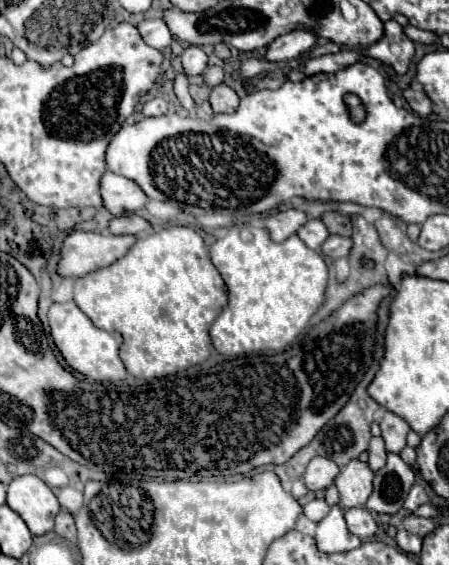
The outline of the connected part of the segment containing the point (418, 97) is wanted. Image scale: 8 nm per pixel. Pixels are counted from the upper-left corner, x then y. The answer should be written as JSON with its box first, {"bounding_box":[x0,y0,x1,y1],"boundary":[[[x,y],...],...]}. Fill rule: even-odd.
{"bounding_box":[407,91,433,117],"boundary":[[[415,91],[413,95],[407,95],[407,101],[409,101],[411,109],[415,113],[419,113],[421,117],[427,117],[433,111],[433,103],[431,103],[431,99],[423,91]]]}

